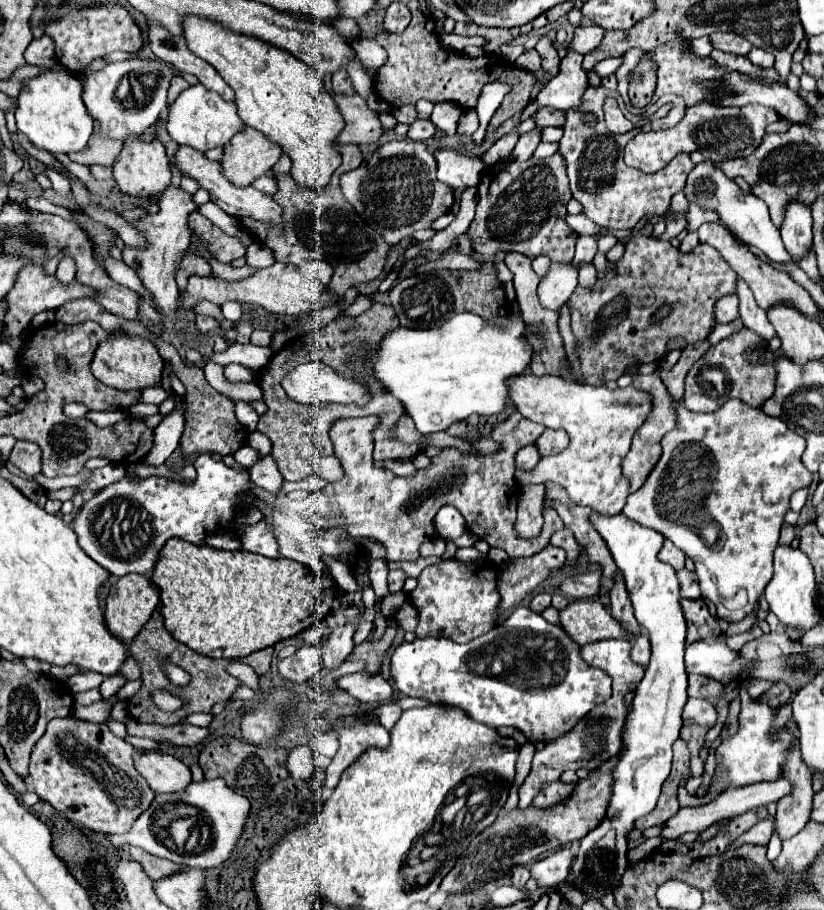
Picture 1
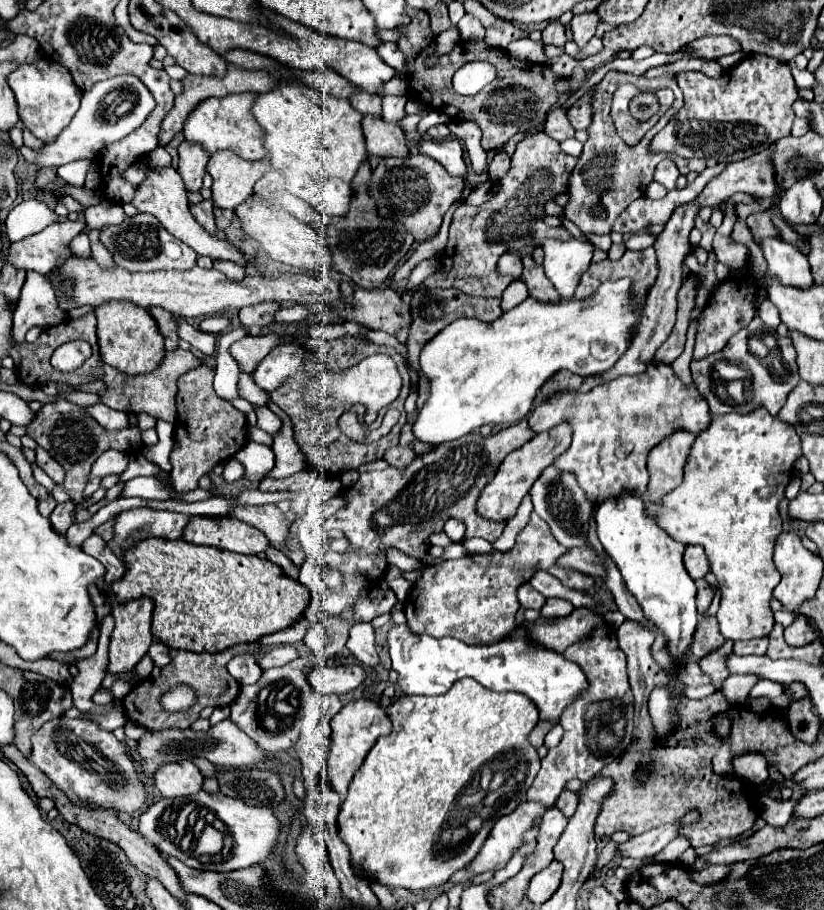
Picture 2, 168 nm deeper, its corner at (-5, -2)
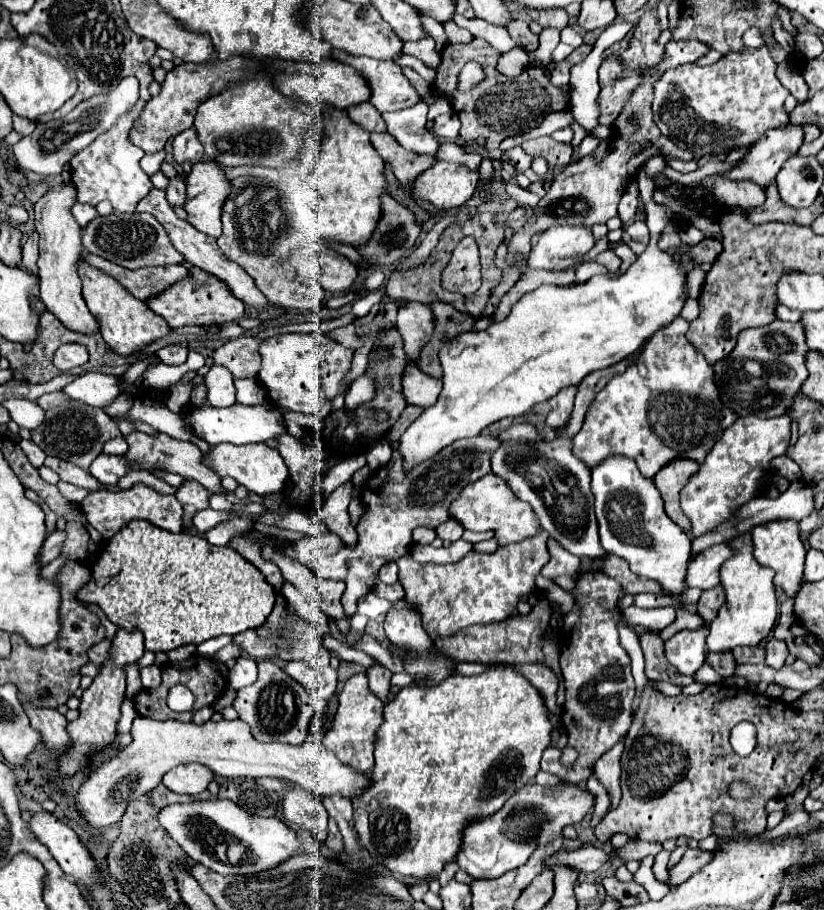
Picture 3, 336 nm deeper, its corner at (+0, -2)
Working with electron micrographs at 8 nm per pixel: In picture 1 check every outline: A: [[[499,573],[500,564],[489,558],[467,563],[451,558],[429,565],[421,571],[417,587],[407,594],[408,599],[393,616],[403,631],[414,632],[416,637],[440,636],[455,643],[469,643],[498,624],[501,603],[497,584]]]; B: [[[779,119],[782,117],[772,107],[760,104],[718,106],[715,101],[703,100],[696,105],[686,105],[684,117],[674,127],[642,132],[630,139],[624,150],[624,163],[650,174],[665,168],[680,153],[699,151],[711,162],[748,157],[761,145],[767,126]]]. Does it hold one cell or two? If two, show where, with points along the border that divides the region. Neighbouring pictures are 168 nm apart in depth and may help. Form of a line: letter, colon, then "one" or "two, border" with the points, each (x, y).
A: two, border (407, 600), (417, 612), (414, 631)
B: one

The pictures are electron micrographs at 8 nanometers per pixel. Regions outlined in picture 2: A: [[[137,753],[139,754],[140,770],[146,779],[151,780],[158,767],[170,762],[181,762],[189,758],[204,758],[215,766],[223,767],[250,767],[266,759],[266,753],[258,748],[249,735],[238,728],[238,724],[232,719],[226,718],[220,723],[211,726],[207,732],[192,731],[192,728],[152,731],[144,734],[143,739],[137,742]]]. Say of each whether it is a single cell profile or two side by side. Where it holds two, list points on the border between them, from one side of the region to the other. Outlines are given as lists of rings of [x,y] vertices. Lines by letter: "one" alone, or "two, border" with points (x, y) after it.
A: one

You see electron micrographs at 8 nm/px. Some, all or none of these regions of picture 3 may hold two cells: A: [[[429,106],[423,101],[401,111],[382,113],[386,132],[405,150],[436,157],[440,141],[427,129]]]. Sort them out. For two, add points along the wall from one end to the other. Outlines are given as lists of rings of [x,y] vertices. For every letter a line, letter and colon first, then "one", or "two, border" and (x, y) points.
A: one

